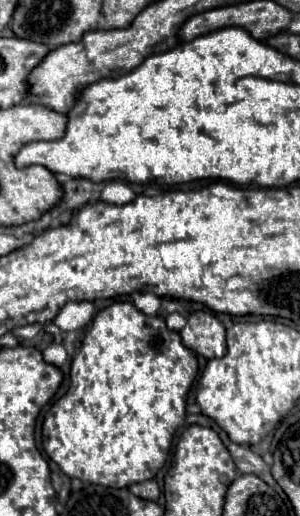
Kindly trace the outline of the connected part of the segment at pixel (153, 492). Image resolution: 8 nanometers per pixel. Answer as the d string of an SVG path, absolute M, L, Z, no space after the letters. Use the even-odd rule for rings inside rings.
M145 480L145 482L133 484L133 486L129 486L129 490L143 500L157 500L159 498L159 486L155 480Z

